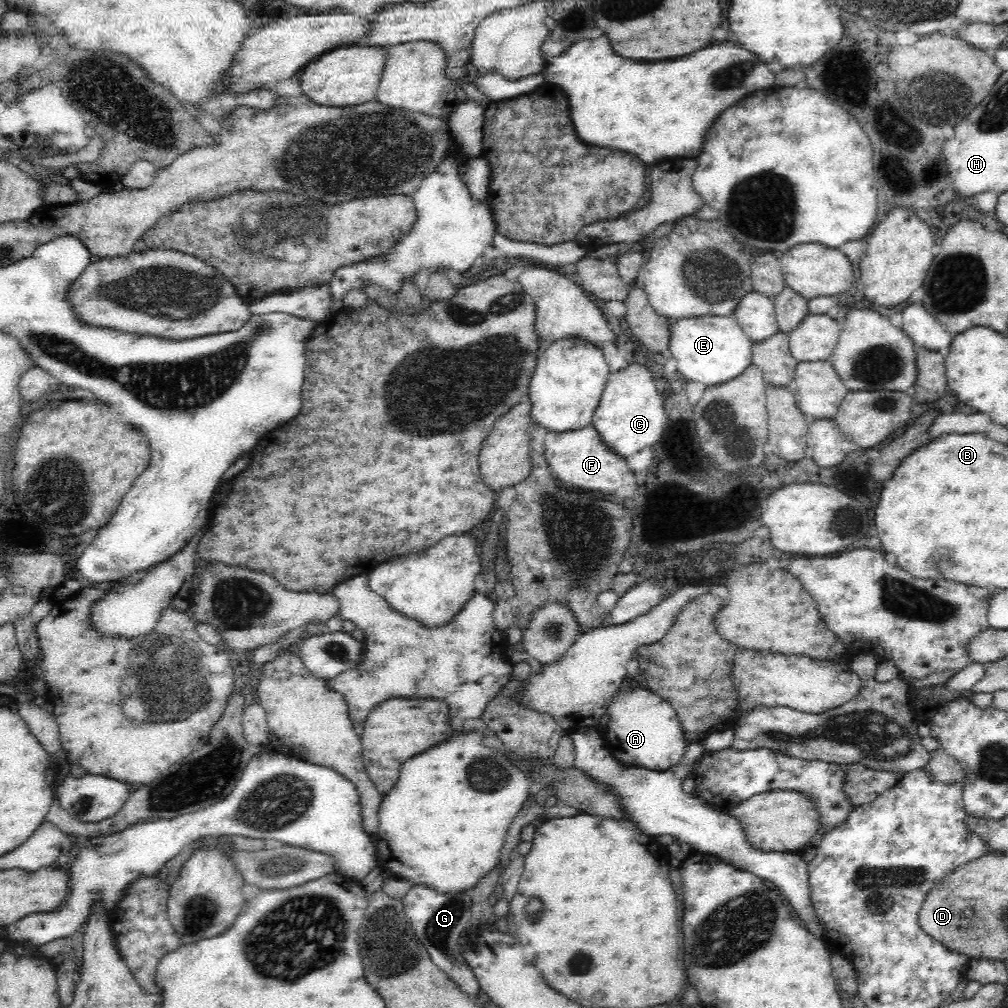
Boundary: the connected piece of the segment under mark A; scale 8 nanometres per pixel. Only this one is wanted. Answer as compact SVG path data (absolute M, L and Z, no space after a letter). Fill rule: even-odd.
M632 688L628 694L612 698L608 706L610 722L604 744L617 761L626 766L665 771L682 760L690 741L686 740L677 712L660 694Z

